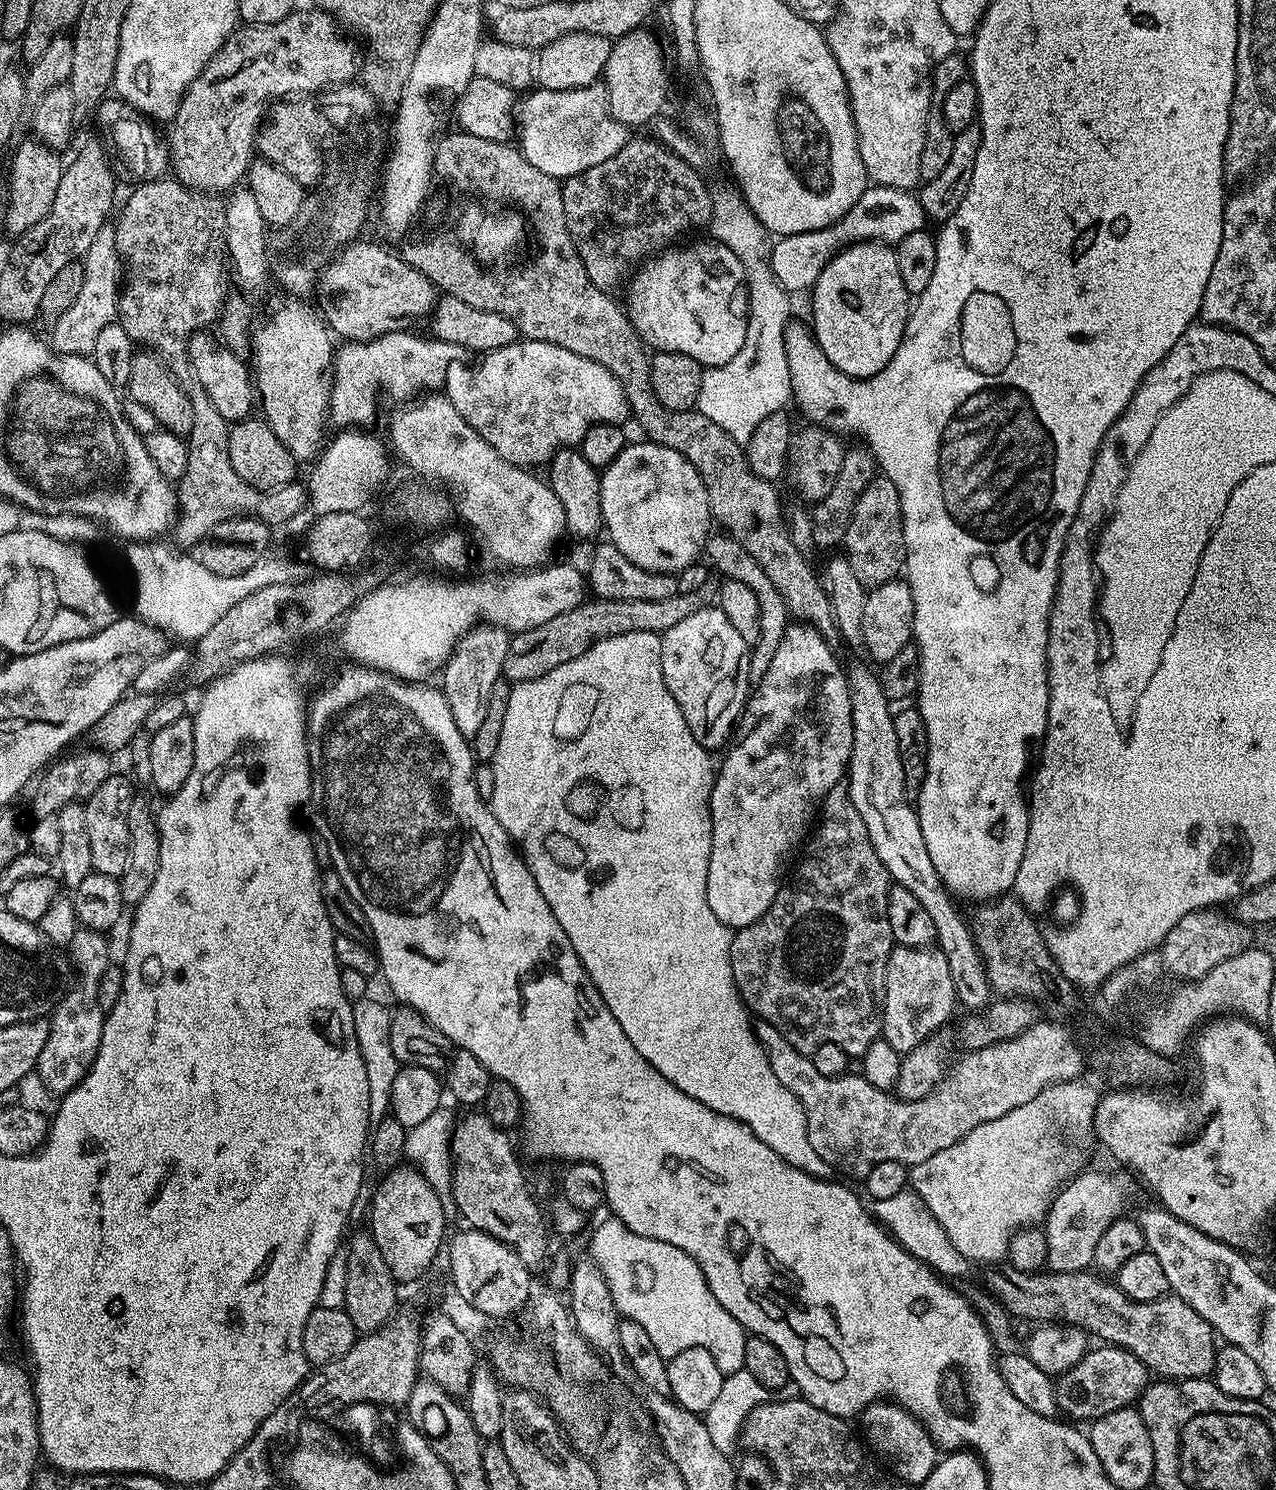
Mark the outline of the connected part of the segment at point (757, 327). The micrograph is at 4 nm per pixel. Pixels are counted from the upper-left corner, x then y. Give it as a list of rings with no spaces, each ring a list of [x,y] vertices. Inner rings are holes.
[[[713,203],[711,228],[716,235],[713,237],[728,247],[744,267],[748,283],[748,325],[746,342],[742,342],[742,350],[738,350],[730,362],[701,371],[695,411],[706,414],[706,418],[722,426],[730,438],[747,445],[759,424],[766,422],[770,414],[785,411],[792,400],[792,368],[786,358],[784,330],[793,319],[793,297],[780,285],[778,278],[774,278],[774,270],[770,266],[770,233],[761,226],[759,218],[747,204]]]

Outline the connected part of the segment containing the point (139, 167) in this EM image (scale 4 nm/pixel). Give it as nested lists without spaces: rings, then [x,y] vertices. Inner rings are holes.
[[[106,98],[96,107],[94,120],[100,123],[108,135],[106,144],[114,153],[114,171],[121,181],[131,180],[131,185],[145,184],[147,180],[159,180],[169,171],[170,153],[165,137],[151,119],[145,118],[132,105],[119,98]]]

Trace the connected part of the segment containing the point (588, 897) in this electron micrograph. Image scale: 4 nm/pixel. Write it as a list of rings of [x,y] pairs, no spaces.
[[[646,630],[607,636],[578,654],[578,658],[550,670],[550,674],[511,685],[497,754],[490,761],[494,770],[494,794],[490,807],[523,856],[530,874],[534,874],[534,882],[538,882],[542,898],[550,902],[550,910],[554,910],[558,926],[566,930],[566,938],[570,938],[574,954],[578,954],[586,974],[590,974],[590,982],[594,982],[598,994],[602,994],[602,1002],[606,1002],[610,1014],[614,1014],[614,1022],[622,1026],[634,1050],[638,1050],[638,1054],[642,1054],[642,1058],[646,1058],[646,1062],[650,1062],[662,1078],[674,1082],[682,1094],[690,1094],[690,1098],[710,1106],[710,1110],[718,1110],[718,1114],[726,1114],[750,1126],[750,1130],[754,1130],[754,1134],[758,1134],[758,1138],[762,1138],[774,1154],[790,1162],[790,1166],[798,1166],[798,1170],[811,1176],[828,1178],[833,1175],[834,1169],[826,1163],[822,1154],[818,1154],[818,1150],[814,1150],[814,1146],[810,1146],[804,1107],[793,1092],[786,1090],[786,1086],[774,1078],[774,1070],[770,1070],[764,1047],[756,1043],[753,1021],[748,1021],[749,1009],[736,991],[730,966],[733,929],[714,918],[714,910],[710,910],[710,902],[706,898],[712,845],[712,812],[706,807],[706,798],[712,795],[714,768],[704,764],[706,752],[699,745],[698,738],[690,732],[690,726],[674,700],[674,694],[670,694],[662,678],[660,636]]]

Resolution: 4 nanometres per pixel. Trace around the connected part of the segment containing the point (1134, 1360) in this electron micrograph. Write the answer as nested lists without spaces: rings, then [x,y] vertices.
[[[1115,1346],[1096,1347],[1100,1348],[1086,1351],[1073,1368],[1061,1373],[1055,1381],[1056,1407],[1065,1412],[1063,1415],[1069,1421],[1091,1422],[1114,1410],[1135,1405],[1150,1383],[1150,1369],[1133,1352]]]

